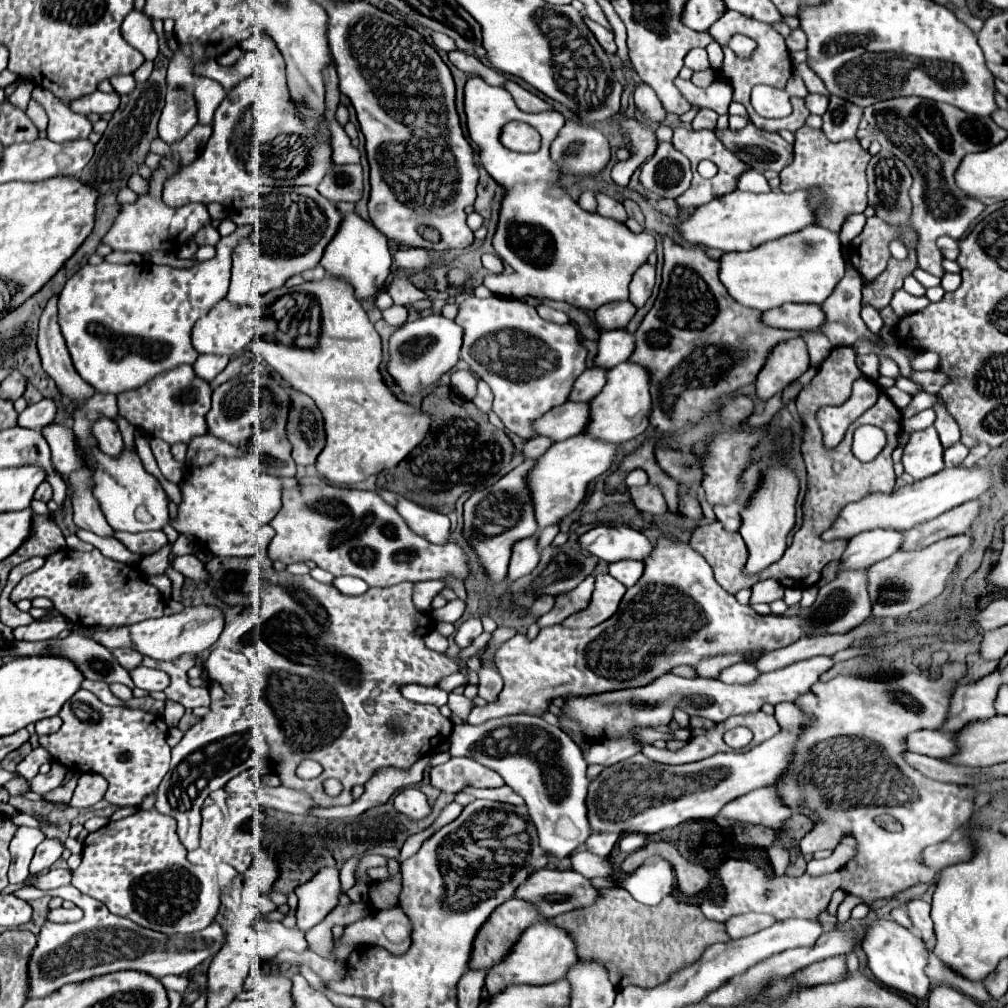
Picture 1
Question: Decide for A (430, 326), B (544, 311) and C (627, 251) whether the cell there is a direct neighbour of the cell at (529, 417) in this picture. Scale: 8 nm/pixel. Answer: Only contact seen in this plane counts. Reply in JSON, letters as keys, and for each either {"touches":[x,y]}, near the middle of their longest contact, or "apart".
{"A":{"touches":[462,338]},"B":{"touches":[550,320]},"C":{"touches":[507,297]}}

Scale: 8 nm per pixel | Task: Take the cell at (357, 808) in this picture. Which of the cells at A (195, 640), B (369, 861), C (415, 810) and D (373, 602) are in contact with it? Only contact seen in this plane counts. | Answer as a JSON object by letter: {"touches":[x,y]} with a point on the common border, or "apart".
{"A":"apart","B":"apart","C":{"touches":[404,788]},"D":{"touches":[396,766]}}

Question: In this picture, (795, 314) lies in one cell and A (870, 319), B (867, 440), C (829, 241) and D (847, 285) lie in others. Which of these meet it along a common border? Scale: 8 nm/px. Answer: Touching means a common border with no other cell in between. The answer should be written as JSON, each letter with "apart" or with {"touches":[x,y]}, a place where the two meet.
{"A":"apart","B":"apart","C":{"touches":[794,303]},"D":{"touches":[825,317]}}

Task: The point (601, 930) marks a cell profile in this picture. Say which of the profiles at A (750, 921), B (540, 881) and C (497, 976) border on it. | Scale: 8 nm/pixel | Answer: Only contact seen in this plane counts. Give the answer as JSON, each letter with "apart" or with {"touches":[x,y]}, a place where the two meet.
{"A":{"touches":[727,931]},"B":{"touches":[577,908]},"C":{"touches":[570,933]}}

